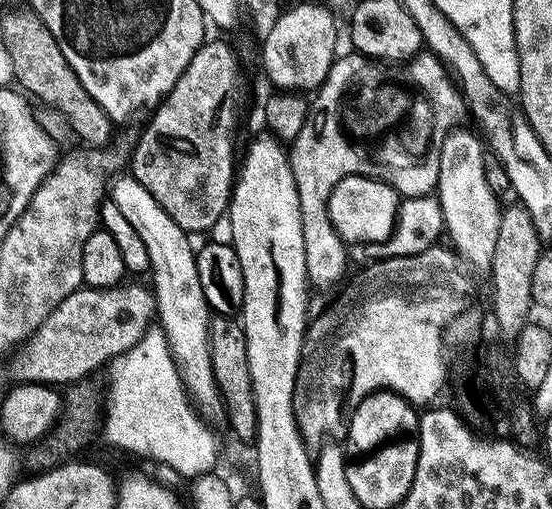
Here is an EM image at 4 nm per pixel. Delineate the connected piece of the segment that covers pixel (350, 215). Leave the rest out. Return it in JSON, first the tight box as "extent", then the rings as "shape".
{"extent":[327,176,400,243],"shape":[[[346,176],[339,180],[327,200],[331,225],[342,240],[351,243],[376,243],[387,241],[395,229],[400,196],[391,185],[365,176]]]}

